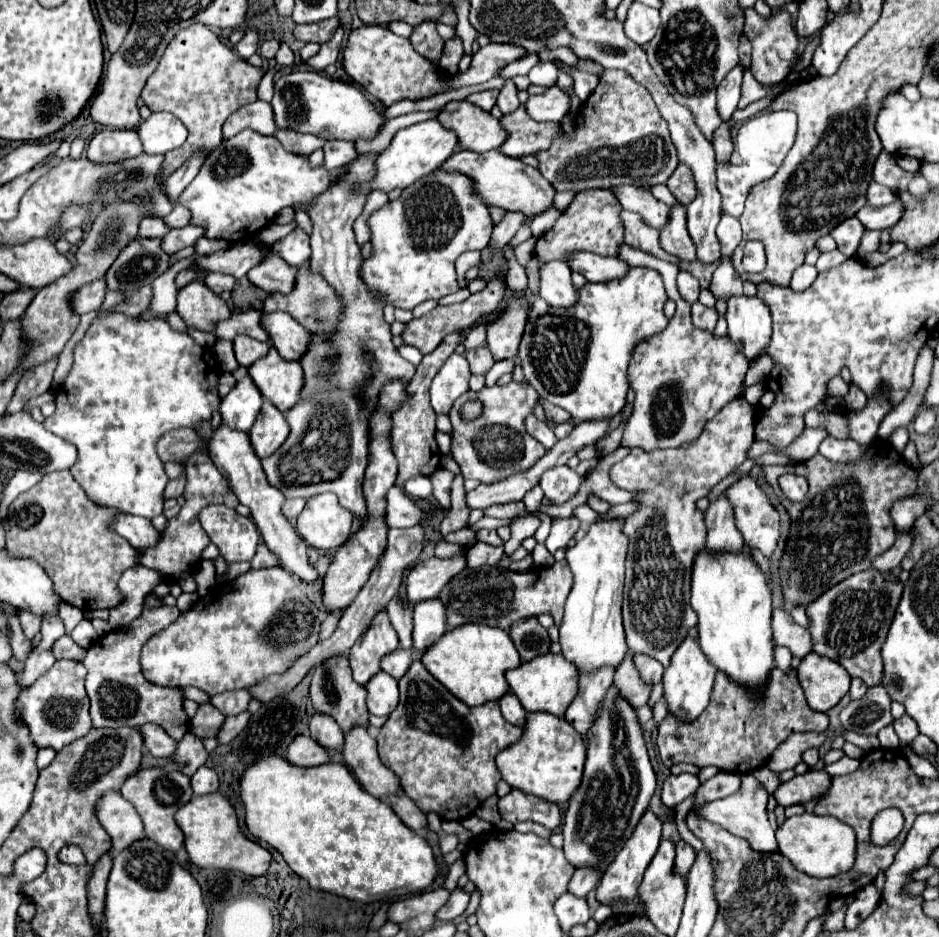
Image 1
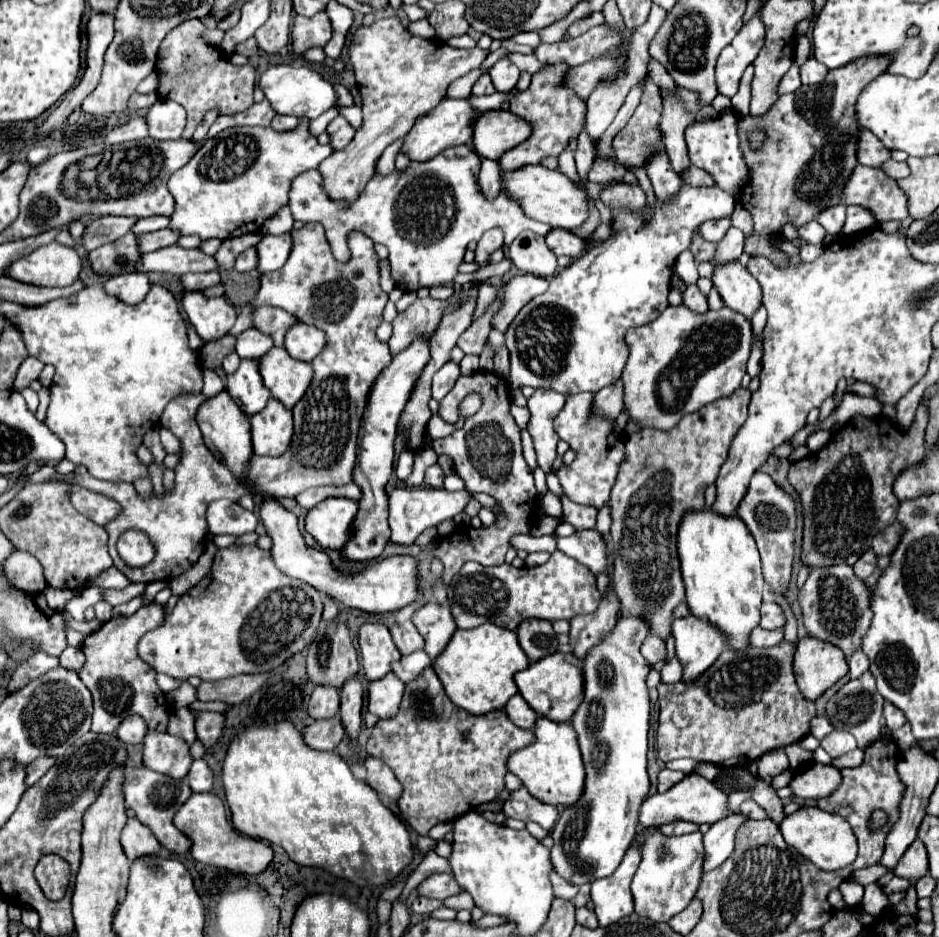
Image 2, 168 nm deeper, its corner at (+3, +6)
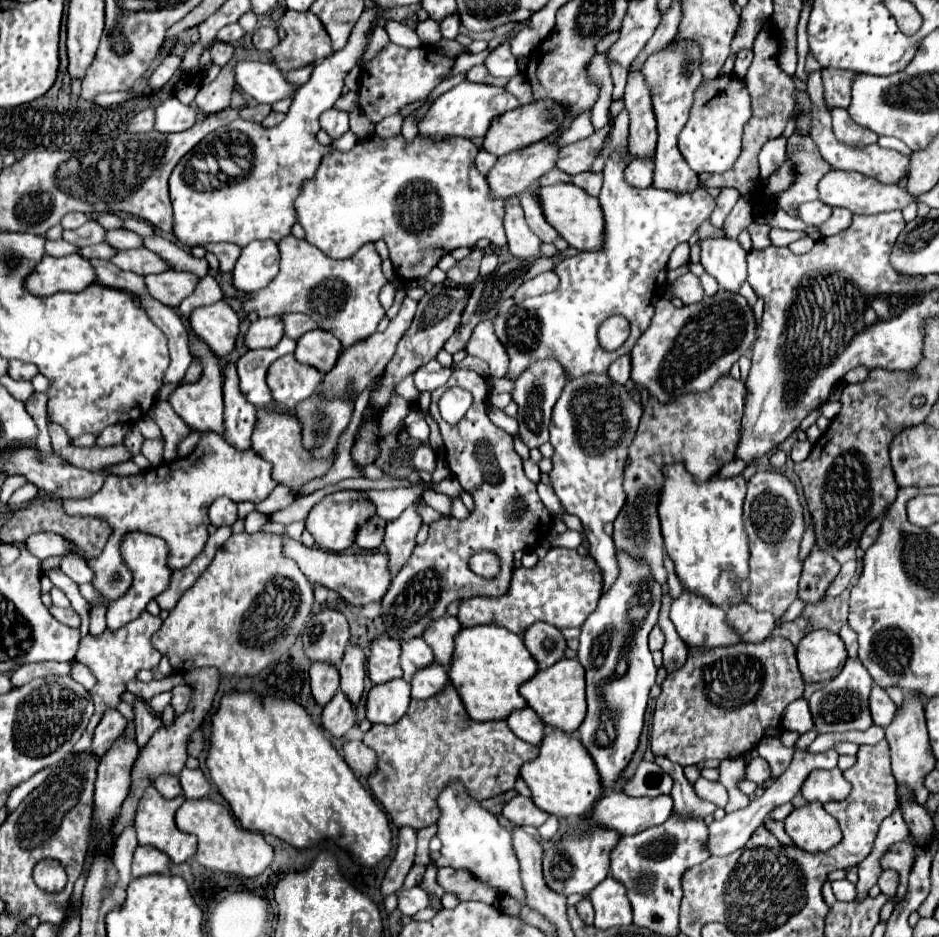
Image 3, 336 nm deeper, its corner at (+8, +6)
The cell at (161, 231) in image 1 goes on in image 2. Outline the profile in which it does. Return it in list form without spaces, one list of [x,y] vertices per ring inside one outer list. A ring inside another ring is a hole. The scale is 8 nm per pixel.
[[[100,216],[86,226],[84,248],[94,250],[96,246],[114,242],[116,238],[128,234],[136,222],[138,218],[132,216]]]

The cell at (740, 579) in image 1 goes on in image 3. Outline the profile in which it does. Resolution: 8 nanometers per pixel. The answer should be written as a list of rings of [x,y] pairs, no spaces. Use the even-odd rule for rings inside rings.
[[[681,462],[663,466],[663,490],[659,498],[659,522],[661,522],[661,534],[665,540],[665,548],[669,558],[675,562],[675,572],[681,580],[681,584],[695,592],[709,602],[721,606],[721,604],[739,604],[745,594],[749,592],[749,544],[747,534],[743,530],[741,520],[741,508],[745,500],[745,478],[743,476],[731,476],[721,478],[719,474],[713,474],[707,482],[695,482],[693,474],[687,472],[687,468]]]

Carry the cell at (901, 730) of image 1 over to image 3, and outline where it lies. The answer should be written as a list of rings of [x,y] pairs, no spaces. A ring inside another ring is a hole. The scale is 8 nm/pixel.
[[[875,684],[871,688],[869,708],[871,708],[873,724],[877,724],[877,726],[887,726],[891,722],[891,718],[895,716],[895,710],[897,710],[897,706],[887,696],[887,692],[881,686],[875,686]]]

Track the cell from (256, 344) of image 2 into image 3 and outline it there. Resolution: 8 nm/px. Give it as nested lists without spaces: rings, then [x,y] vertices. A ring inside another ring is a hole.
[[[259,318],[251,324],[245,334],[247,348],[273,348],[283,338],[283,322],[281,318]]]

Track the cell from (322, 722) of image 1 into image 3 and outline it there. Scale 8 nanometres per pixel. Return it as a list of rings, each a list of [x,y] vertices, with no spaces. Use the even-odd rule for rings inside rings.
[[[313,662],[311,670],[311,692],[313,698],[317,700],[317,704],[325,706],[335,692],[339,690],[339,672],[335,666],[331,666],[329,662]]]

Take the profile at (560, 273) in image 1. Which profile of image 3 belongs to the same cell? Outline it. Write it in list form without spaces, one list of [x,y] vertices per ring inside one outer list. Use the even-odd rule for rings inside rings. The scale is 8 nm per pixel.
[[[511,196],[505,200],[505,232],[507,232],[507,246],[513,256],[517,258],[535,258],[539,256],[539,238],[529,230],[523,208],[519,206],[519,198]]]

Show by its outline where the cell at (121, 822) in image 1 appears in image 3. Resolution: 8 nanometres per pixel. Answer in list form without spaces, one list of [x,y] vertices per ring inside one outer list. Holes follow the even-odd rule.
[[[137,846],[133,858],[133,878],[141,878],[147,874],[165,874],[169,872],[171,860],[155,850],[153,846]]]

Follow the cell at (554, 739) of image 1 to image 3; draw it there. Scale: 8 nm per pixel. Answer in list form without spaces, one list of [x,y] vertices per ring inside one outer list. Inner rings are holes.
[[[561,730],[547,732],[541,742],[539,756],[523,764],[521,778],[531,788],[535,806],[557,818],[577,818],[585,814],[603,794],[603,786],[599,786],[599,772],[595,770],[595,762],[591,762],[591,754],[587,754],[577,736],[569,736]]]

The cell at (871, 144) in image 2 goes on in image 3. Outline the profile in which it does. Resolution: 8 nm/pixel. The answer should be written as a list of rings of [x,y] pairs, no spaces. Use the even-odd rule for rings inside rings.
[[[833,108],[831,118],[833,118],[835,136],[845,144],[867,146],[867,144],[875,144],[877,138],[879,138],[875,132],[871,132],[871,130],[859,126],[857,122],[853,122],[845,108]]]

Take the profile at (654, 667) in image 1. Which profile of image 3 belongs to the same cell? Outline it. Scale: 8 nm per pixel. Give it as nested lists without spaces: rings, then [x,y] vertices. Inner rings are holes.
[[[655,626],[655,628],[651,630],[651,634],[649,634],[649,648],[651,648],[651,652],[661,650],[661,648],[663,648],[663,644],[665,644],[665,636],[663,636],[661,628],[659,628],[659,626]]]

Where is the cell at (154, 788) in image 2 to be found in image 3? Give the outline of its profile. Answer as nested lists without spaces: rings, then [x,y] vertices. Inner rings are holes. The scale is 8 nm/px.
[[[153,786],[147,788],[147,792],[143,794],[139,808],[137,808],[137,818],[135,818],[135,830],[137,830],[137,840],[141,846],[155,846],[157,850],[165,852],[171,862],[175,864],[183,864],[189,858],[195,856],[197,850],[197,838],[191,834],[183,834],[177,830],[175,826],[175,812],[177,808],[183,804],[183,798],[175,798],[175,800],[165,800]]]

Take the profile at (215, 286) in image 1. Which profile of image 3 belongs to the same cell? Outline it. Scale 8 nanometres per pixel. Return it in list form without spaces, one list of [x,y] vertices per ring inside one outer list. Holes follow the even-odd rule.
[[[165,270],[159,274],[145,276],[149,294],[169,308],[177,308],[181,300],[187,298],[195,290],[197,282],[199,278],[195,278],[195,274],[175,272],[175,270]]]

